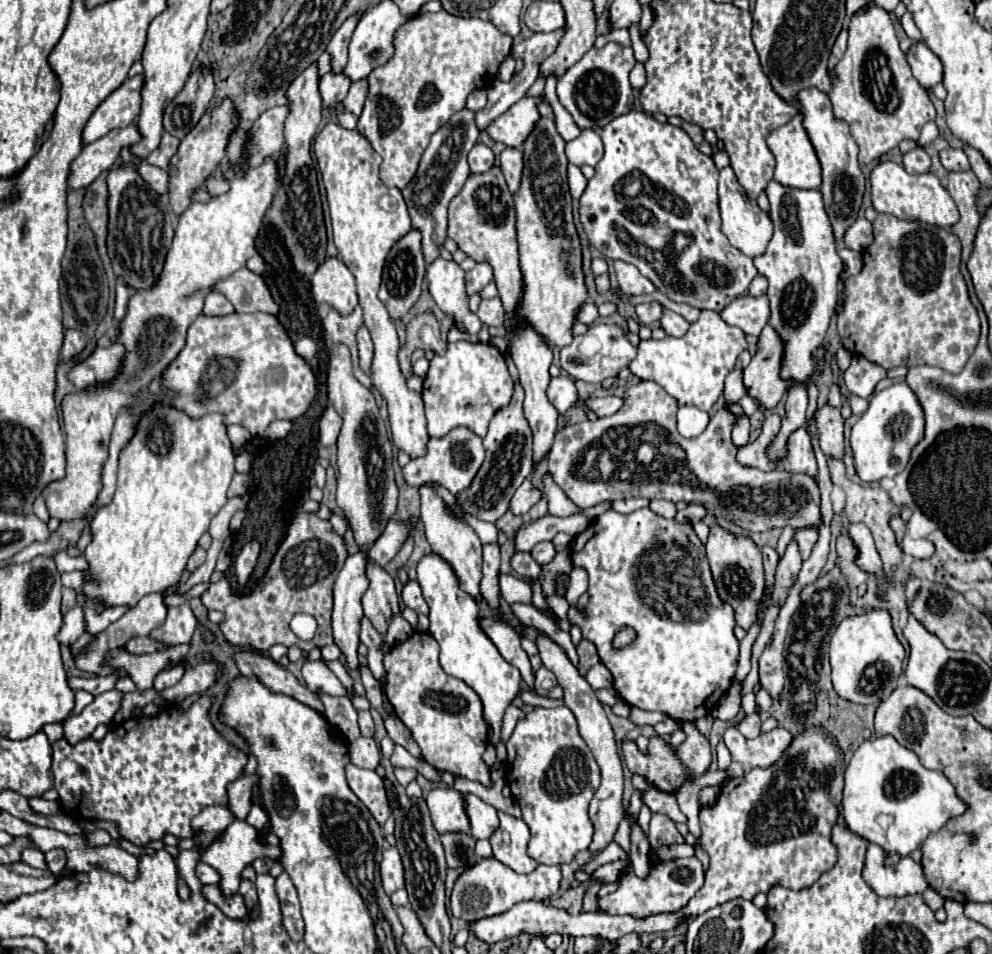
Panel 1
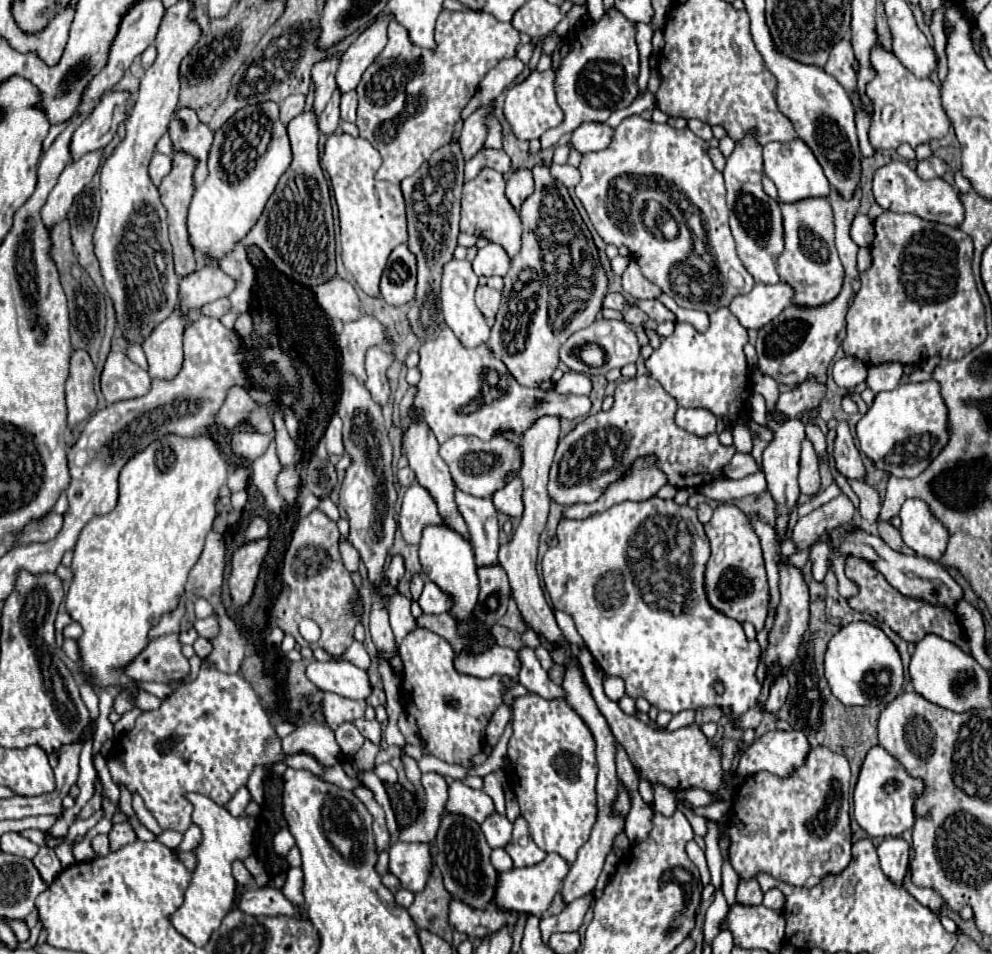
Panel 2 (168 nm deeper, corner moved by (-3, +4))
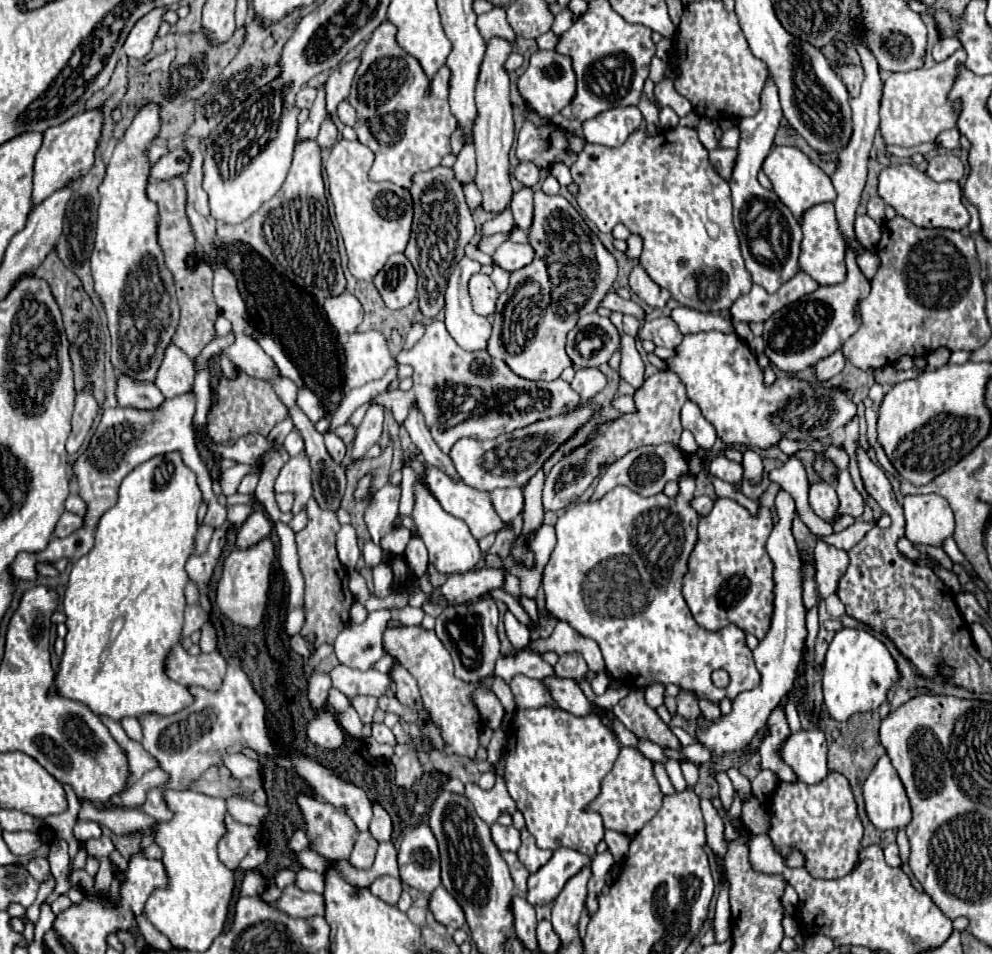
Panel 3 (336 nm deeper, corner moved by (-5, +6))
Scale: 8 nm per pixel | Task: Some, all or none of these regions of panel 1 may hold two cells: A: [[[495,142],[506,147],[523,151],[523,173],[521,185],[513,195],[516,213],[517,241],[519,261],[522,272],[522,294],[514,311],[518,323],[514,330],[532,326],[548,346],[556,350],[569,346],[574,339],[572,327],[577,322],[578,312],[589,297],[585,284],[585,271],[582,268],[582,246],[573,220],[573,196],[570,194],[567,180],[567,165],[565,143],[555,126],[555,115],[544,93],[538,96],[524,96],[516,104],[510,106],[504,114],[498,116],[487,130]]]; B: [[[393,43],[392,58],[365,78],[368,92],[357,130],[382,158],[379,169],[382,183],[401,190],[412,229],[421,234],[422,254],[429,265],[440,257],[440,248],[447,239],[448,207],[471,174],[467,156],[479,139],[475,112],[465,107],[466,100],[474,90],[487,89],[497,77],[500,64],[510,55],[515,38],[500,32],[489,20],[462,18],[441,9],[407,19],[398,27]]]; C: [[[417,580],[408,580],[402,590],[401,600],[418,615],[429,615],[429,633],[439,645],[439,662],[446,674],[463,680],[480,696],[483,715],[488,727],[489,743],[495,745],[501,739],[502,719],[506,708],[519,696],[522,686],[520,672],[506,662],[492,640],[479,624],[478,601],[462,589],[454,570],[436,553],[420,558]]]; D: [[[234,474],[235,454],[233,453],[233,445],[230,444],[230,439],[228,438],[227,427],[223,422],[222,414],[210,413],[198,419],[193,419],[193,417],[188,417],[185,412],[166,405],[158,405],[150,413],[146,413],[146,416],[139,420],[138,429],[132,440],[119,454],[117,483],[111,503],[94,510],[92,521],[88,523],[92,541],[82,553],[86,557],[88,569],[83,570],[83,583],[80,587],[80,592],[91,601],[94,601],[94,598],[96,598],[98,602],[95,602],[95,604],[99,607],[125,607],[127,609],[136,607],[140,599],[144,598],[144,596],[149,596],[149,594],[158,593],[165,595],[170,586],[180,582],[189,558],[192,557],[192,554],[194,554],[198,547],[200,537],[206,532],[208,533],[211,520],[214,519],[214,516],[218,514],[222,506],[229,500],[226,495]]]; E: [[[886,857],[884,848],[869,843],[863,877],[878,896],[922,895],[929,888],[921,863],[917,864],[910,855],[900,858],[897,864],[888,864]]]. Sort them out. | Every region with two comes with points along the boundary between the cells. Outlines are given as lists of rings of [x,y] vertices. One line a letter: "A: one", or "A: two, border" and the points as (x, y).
A: two, border (545, 100), (537, 107), (540, 118), (524, 140), (522, 149)
B: two, border (465, 107), (457, 111), (429, 139), (421, 153), (415, 174), (402, 190)
C: two, border (417, 580), (421, 594), (429, 608), (429, 614)
D: one
E: one

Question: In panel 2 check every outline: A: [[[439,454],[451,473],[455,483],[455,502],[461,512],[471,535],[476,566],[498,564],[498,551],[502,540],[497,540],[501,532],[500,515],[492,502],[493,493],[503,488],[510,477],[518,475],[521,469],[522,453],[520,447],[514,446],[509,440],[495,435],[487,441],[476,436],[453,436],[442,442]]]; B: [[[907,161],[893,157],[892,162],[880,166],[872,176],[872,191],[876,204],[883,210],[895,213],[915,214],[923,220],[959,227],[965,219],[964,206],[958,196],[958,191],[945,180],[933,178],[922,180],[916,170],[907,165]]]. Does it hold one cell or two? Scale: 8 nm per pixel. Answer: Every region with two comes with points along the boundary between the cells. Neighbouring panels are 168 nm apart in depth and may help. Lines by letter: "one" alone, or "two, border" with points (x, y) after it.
A: two, border (456, 489), (460, 489), (473, 496), (491, 497)
B: one

